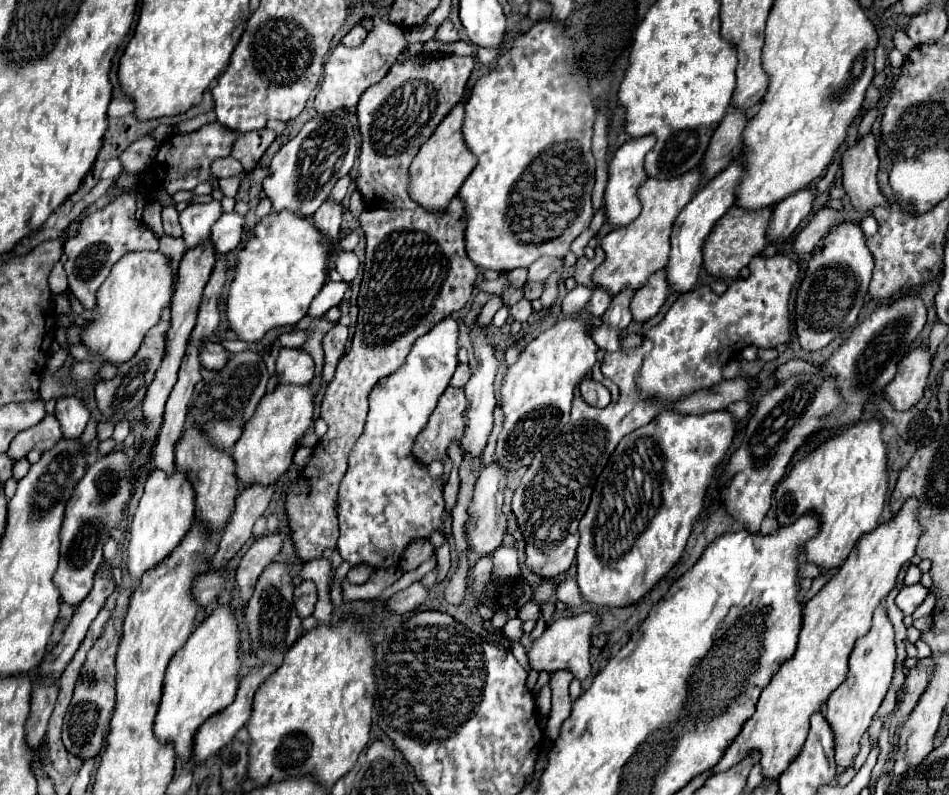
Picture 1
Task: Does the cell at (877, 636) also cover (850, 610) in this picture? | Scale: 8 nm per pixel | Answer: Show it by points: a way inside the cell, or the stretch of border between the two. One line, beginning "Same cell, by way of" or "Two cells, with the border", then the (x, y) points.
Two cells, with the border (828, 699), (848, 678), (849, 658), (854, 650), (854, 645), (860, 637), (863, 637), (870, 631), (877, 604), (882, 603)

